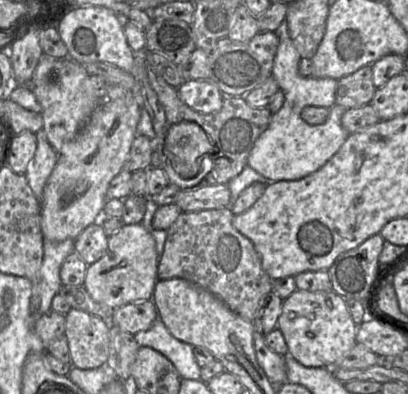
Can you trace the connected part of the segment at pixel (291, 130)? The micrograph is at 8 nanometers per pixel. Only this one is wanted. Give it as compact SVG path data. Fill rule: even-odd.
M285 20L282 21L275 33L278 36L279 45L274 58L272 76L279 86L279 91L283 92L285 100L280 110L272 114L267 129L256 139L247 161L247 166L264 176L269 182L299 180L314 173L335 155L349 135L341 124L342 115L347 109L336 104L338 80L333 78L303 77L298 69L301 56L290 38L288 24ZM306 106L330 108L329 118L321 125L308 124L301 117L301 112Z

